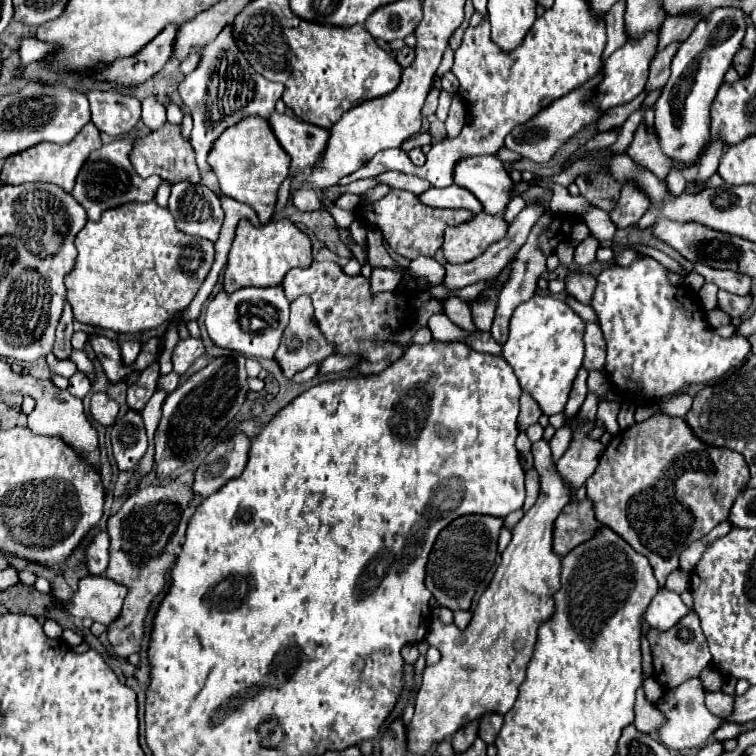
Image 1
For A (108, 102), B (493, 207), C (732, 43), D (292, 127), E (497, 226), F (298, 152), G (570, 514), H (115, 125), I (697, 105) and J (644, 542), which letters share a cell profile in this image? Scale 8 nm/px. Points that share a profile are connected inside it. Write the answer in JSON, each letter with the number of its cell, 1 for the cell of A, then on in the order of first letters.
{"A":1,"B":2,"C":3,"D":4,"E":5,"F":4,"G":6,"H":1,"I":3,"J":7}

